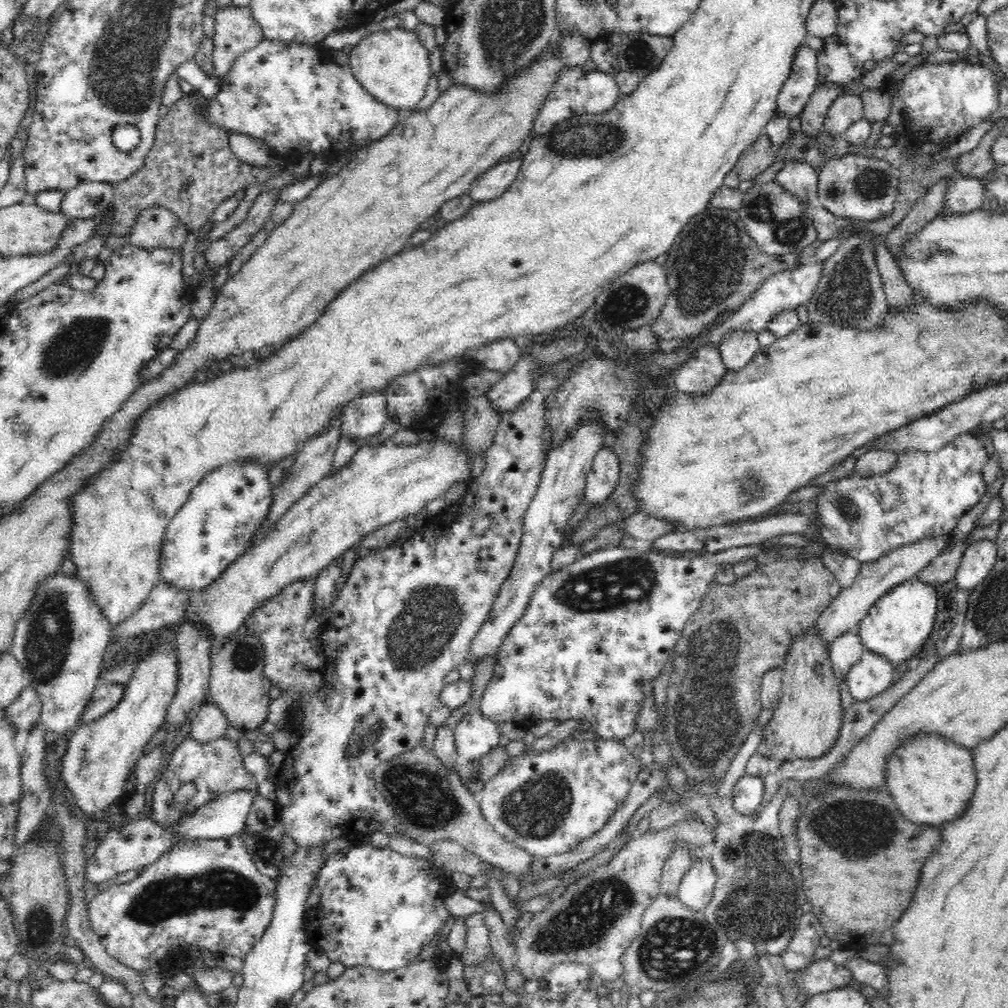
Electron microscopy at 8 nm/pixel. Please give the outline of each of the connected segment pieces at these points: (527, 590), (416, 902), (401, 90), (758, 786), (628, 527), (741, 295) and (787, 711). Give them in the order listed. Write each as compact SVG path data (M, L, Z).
M585 419L582 425L576 431L573 431L562 444L554 446L546 454L545 467L542 469L541 481L537 488L536 494L530 502L524 522L523 522L523 539L519 548L518 556L515 558L515 564L512 568L510 576L502 584L500 592L494 601L491 615L478 634L474 637L472 646L470 647L469 655L465 662L468 664L478 664L486 656L490 654L497 654L504 642L504 639L508 636L513 624L524 614L532 593L536 590L538 583L553 571L551 568L551 560L554 551L562 545L562 540L565 538L566 528L568 528L568 522L574 514L574 510L578 508L578 504L585 502L585 488L586 478L588 472L592 468L594 456L600 448L604 446L606 442L606 427L604 423L600 421L594 421L591 419Z
M372 844L368 845L353 845L351 848L346 848L336 854L332 854L324 861L324 866L320 868L320 872L317 878L317 886L320 892L320 903L318 908L316 908L316 916L314 920L308 923L305 932L308 936L308 942L312 946L315 952L321 954L327 954L331 962L340 962L344 964L345 967L359 967L359 966L370 966L376 970L382 972L393 971L402 968L412 961L418 954L420 950L436 936L442 930L442 926L446 924L450 917L450 911L446 909L445 895L444 895L444 880L437 875L437 870L433 865L433 862L428 862L427 859L405 856L390 850L389 847L375 848Z
M400 27L366 34L348 54L349 65L368 95L402 114L425 97L432 76L430 54L415 31Z
M745 774L734 786L734 809L740 814L756 813L764 803L765 785L763 777Z
M642 512L630 514L622 521L624 535L653 543L657 538L672 533L674 523L666 519L648 516Z
M708 205L706 210L691 217L679 232L676 242L668 249L668 257L663 266L668 275L670 297L653 326L654 335L662 342L672 338L682 340L688 336L700 335L726 311L740 309L756 292L760 285L777 272L798 266L800 252L783 255L760 252L754 239L748 234L745 222L736 210L728 210Z
M815 629L796 636L781 669L781 697L774 708L773 717L764 728L762 742L756 751L773 764L798 758L820 758L836 744L843 724L842 716L845 715L839 680L829 657L829 646L821 640Z

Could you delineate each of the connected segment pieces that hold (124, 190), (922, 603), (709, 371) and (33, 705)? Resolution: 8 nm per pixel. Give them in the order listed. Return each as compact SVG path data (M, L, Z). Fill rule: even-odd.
M188 95L177 100L176 104L169 107L168 113L160 118L154 144L145 156L144 164L134 175L113 184L115 191L113 194L113 216L110 220L111 232L114 235L126 237L135 223L138 213L153 206L164 207L174 212L190 233L196 232L198 228L202 228L208 222L211 213L227 198L235 196L239 190L246 190L250 186L262 184L278 174L278 170L252 166L240 160L230 149L229 135L230 132L210 125L200 113L196 113L194 103Z
M916 577L894 586L886 596L878 598L868 614L860 620L859 635L862 644L869 651L889 660L895 667L913 661L913 657L922 652L934 628L939 592L940 588L926 584Z
M704 344L680 369L672 372L669 381L680 392L702 394L714 390L722 382L726 370L719 349Z
M30 684L22 688L18 698L5 708L5 719L16 728L30 732L36 724L40 723L42 701L34 687Z

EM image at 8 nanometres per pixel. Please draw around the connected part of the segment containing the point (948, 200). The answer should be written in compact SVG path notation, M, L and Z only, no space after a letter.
M958 177L949 182L941 214L966 214L980 209L984 202L984 185L980 178Z

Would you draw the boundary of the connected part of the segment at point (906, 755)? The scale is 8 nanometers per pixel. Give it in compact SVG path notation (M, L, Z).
M918 734L886 758L886 791L902 814L916 824L939 827L967 812L978 778L973 750L958 746L939 734Z

